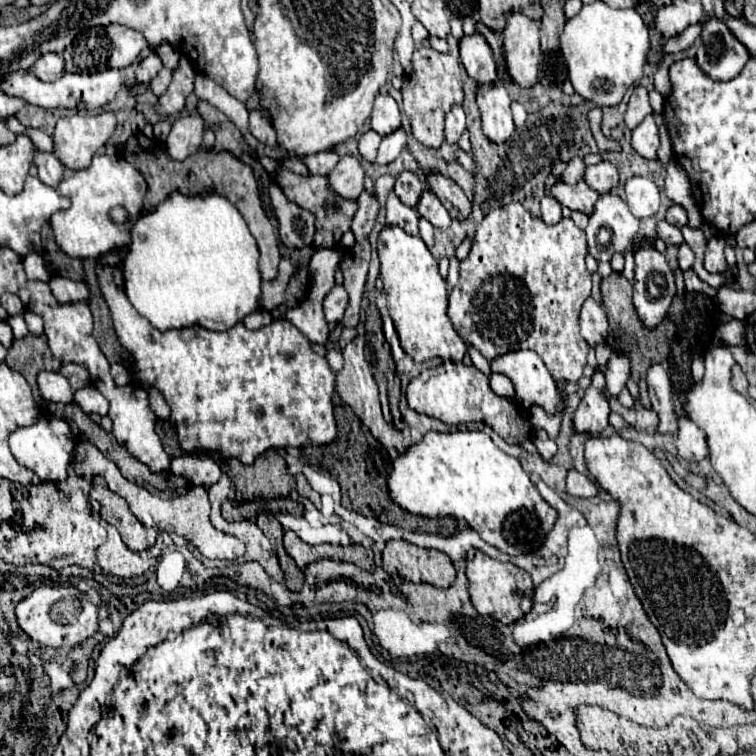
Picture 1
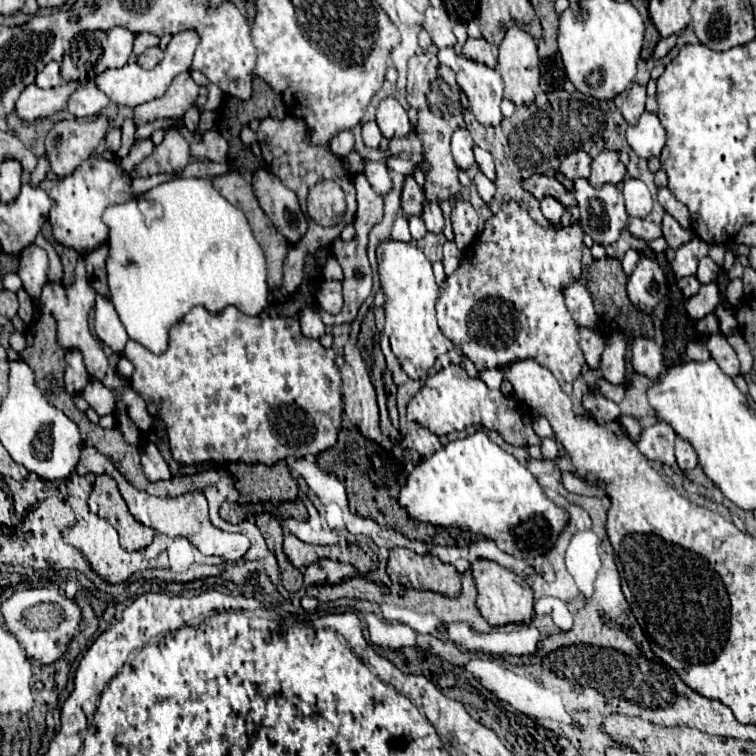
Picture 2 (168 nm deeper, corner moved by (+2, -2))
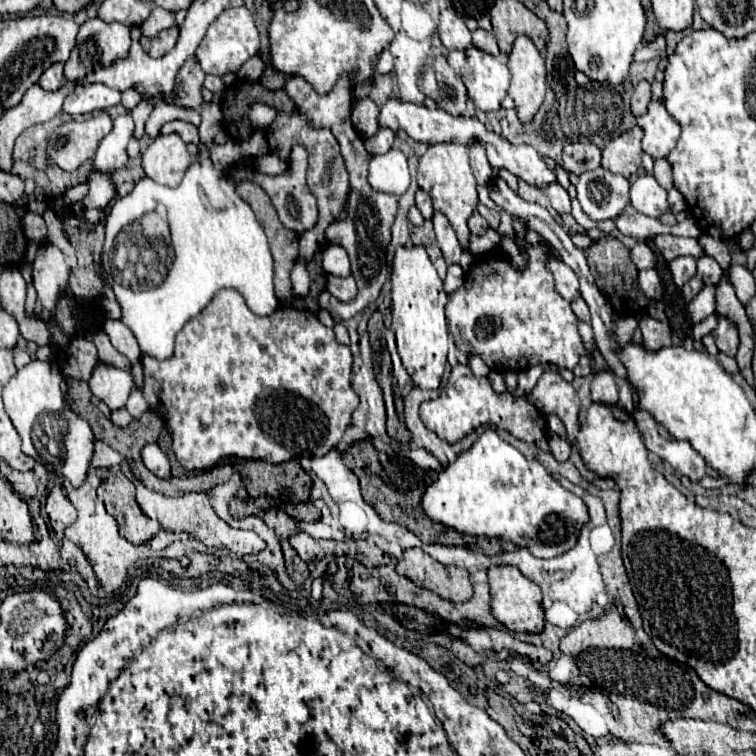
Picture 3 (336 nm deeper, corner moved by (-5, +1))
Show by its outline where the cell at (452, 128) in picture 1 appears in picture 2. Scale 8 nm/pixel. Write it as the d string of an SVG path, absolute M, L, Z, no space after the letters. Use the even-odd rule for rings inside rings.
M458 128L452 136L452 154L454 154L454 160L456 164L462 168L462 170L468 170L474 166L474 140L470 136L470 132L466 128Z

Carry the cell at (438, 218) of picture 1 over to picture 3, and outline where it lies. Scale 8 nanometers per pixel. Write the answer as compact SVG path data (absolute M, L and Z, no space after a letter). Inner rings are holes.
M435 211L433 213L433 225L435 225L435 235L437 235L437 243L443 251L443 257L447 261L447 265L455 265L461 259L463 247L451 227L451 223L447 221L447 217L443 217L443 213Z

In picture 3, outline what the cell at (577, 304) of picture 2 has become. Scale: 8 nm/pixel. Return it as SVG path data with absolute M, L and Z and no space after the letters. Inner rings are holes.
M551 259L547 263L547 267L551 269L551 273L555 277L557 293L567 301L577 301L581 297L581 293L579 293L579 277L575 275L575 271L571 267L567 267L561 259Z

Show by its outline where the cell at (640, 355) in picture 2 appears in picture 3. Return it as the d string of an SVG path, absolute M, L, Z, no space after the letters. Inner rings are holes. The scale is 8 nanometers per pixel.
M644 317L639 321L639 329L643 333L643 345L647 351L659 351L672 345L672 330L667 321Z

